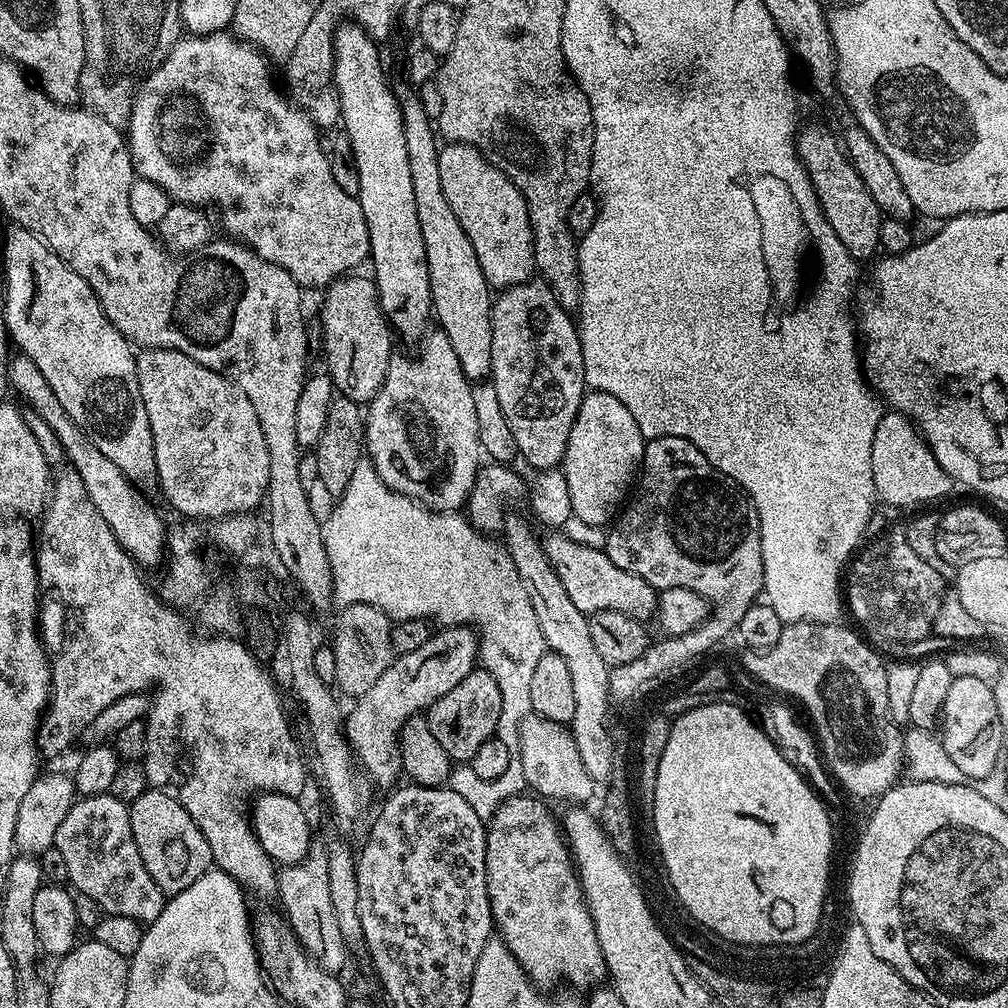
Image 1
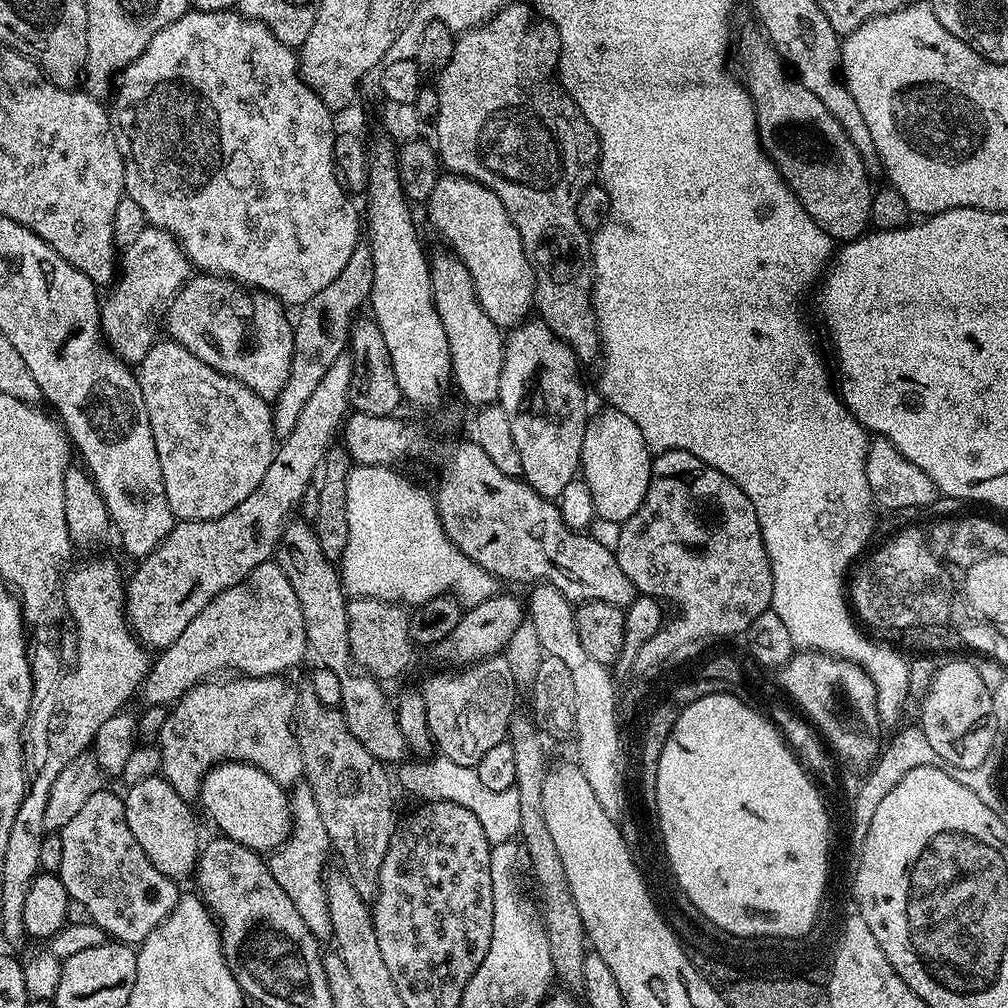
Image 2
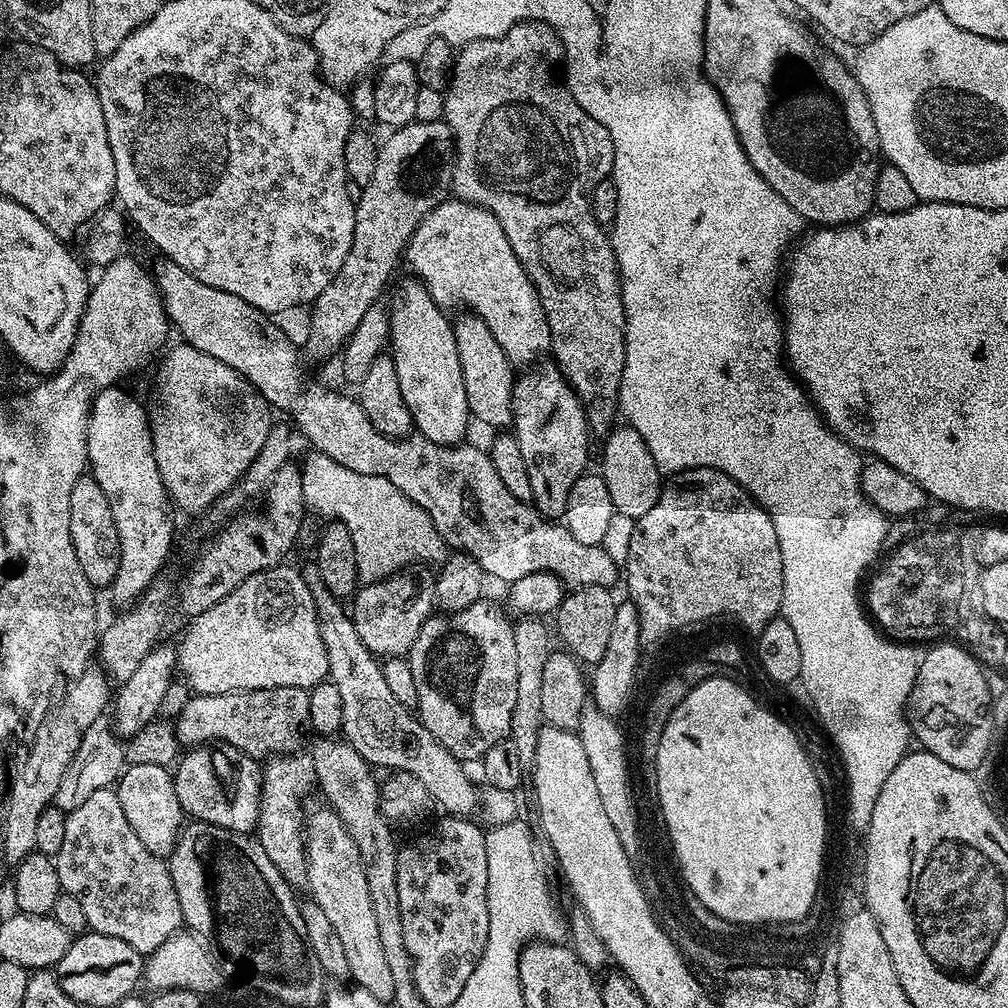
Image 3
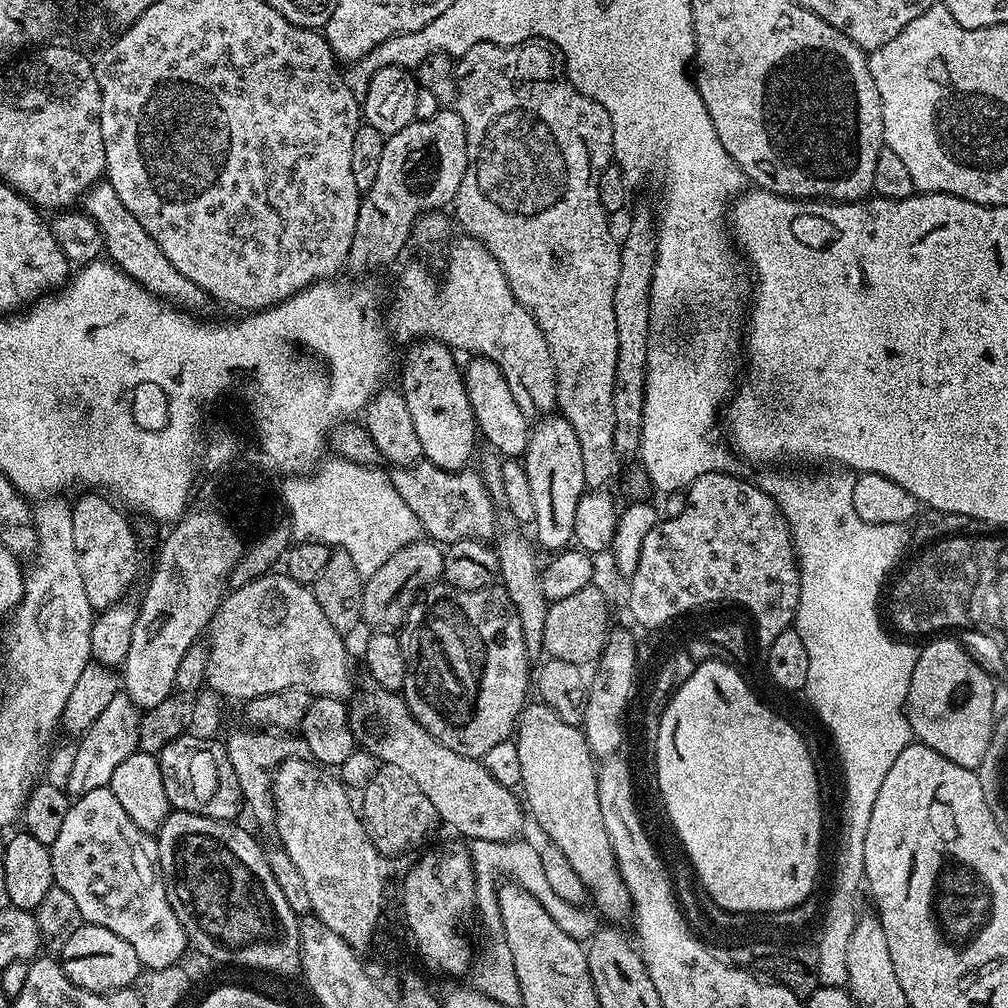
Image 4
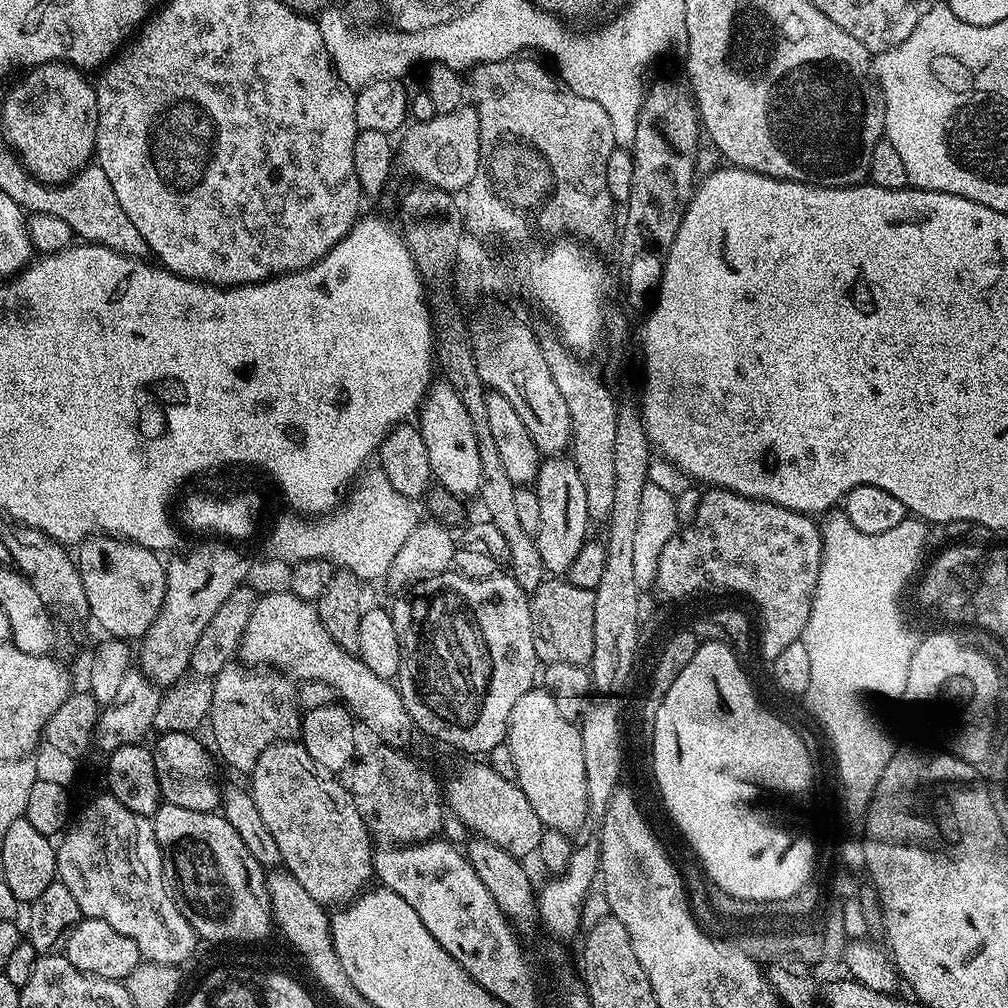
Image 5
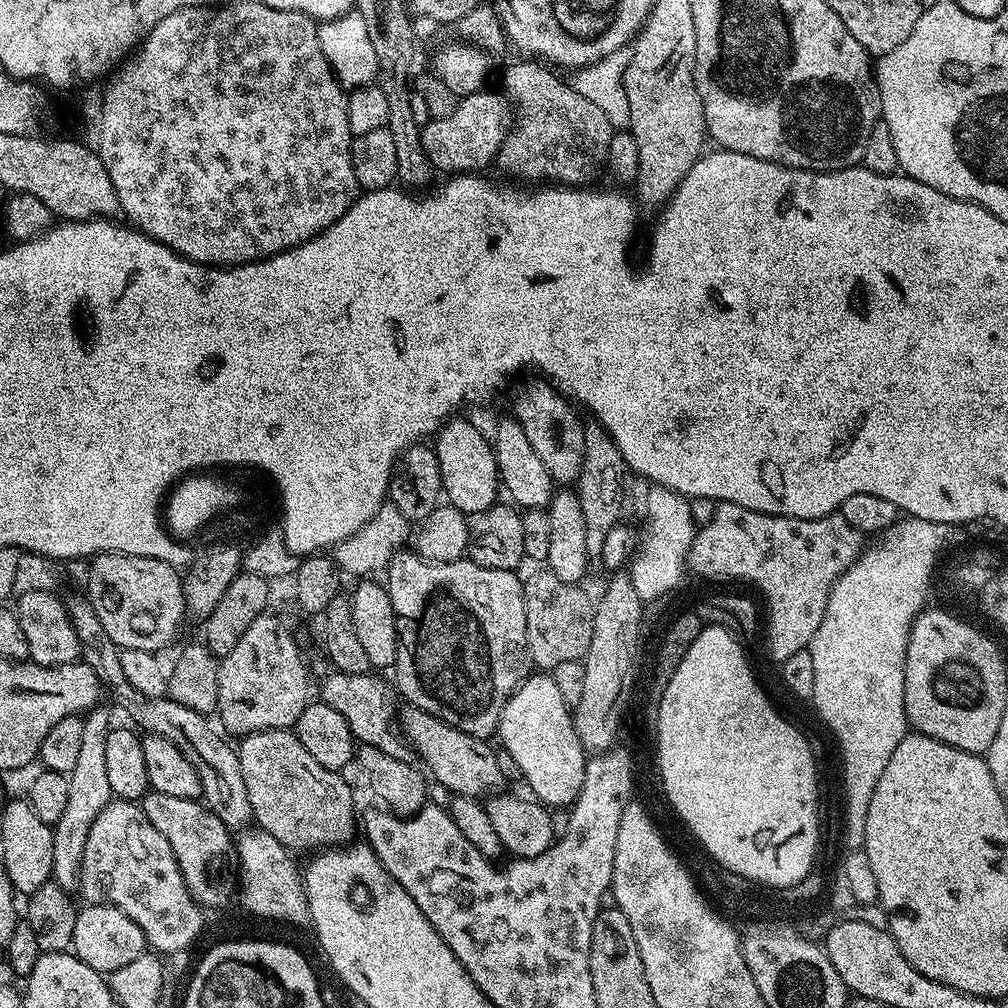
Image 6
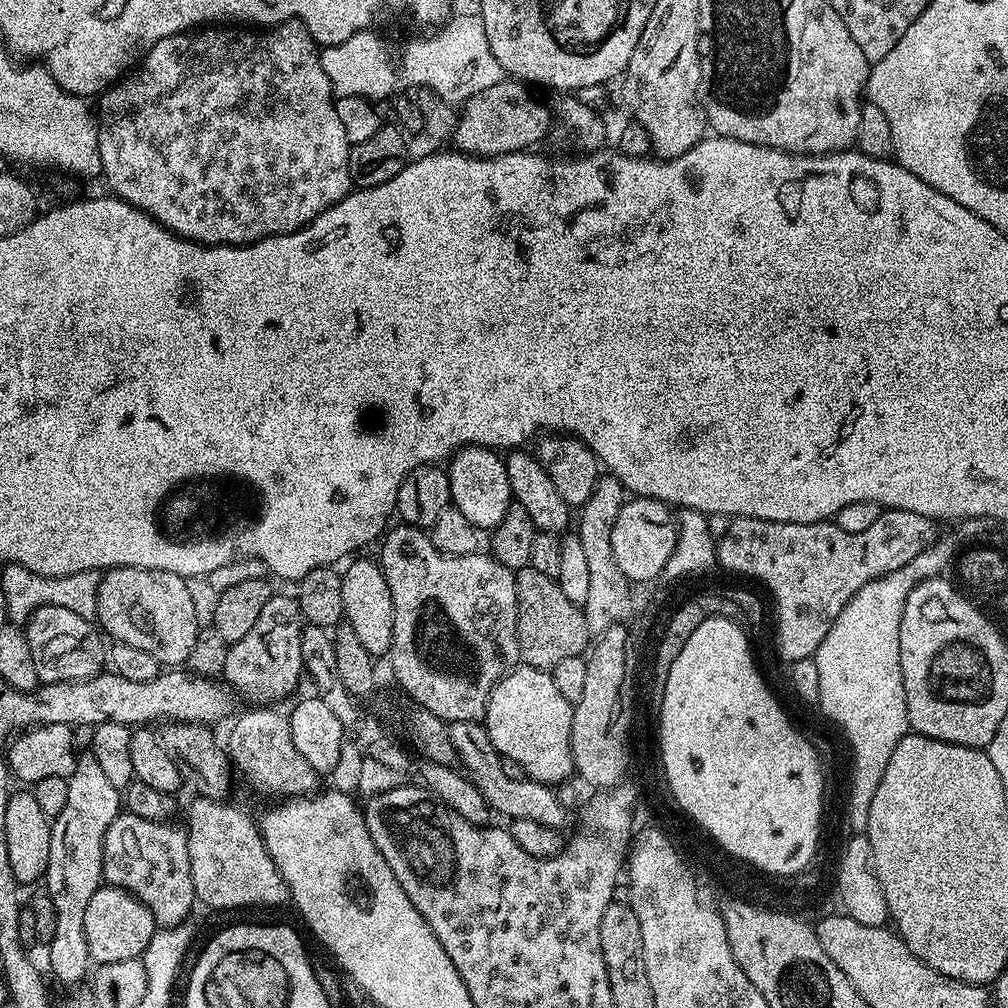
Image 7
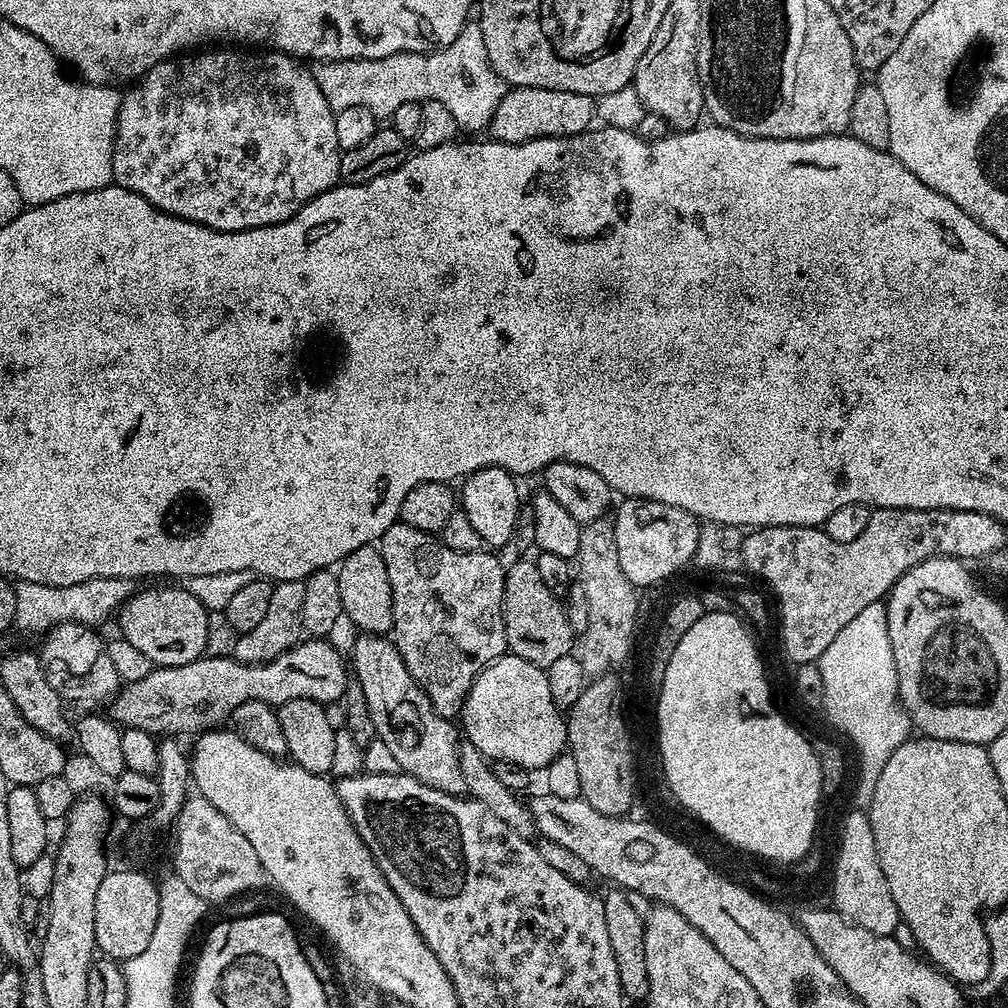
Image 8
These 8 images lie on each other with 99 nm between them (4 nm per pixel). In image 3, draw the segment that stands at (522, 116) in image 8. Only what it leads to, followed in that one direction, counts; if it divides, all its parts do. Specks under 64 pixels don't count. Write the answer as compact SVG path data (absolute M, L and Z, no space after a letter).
M443 120L438 122L413 123L397 128L391 133L385 144L378 147L378 166L374 166L374 174L370 182L366 182L359 189L355 197L356 213L354 214L354 242L350 242L350 254L346 254L346 262L342 262L342 270L334 274L334 282L318 294L318 298L311 305L312 321L308 324L308 341L305 342L303 351L313 356L316 360L324 360L327 356L335 357L343 349L346 341L352 337L358 322L362 322L362 314L370 310L381 299L384 287L396 268L396 263L401 263L405 255L408 239L434 206L443 200L449 199L452 192L452 167L456 165L456 142L452 139L450 126Z

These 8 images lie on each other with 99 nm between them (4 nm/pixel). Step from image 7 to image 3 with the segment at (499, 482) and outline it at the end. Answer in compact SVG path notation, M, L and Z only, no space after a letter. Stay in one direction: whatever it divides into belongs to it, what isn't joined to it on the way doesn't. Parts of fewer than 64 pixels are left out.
M407 278L396 288L390 303L390 355L398 370L398 386L402 386L402 398L412 415L415 431L430 442L455 446L465 439L470 425L470 413L466 402L466 385L462 382L462 362L458 362L458 342L454 342L453 321L447 320L445 309L430 298L426 286L415 278Z

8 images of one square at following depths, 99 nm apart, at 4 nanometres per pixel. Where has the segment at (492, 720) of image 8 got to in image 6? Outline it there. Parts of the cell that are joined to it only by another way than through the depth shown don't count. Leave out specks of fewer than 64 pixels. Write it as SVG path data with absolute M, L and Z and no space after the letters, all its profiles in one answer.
M533 674L521 682L520 687L513 692L500 715L498 740L502 747L514 757L514 762L518 762L523 783L526 782L532 787L531 795L539 803L545 806L575 804L576 796L582 790L584 781L586 750L574 730L570 705L562 698L562 693L558 691L558 685L550 674Z

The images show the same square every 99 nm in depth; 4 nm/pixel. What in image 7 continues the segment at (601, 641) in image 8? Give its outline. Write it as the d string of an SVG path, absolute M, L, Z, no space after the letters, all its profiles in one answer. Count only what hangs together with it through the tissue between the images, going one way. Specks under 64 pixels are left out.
M604 474L594 486L594 494L590 494L590 498L578 512L580 515L578 535L590 573L590 592L582 607L588 631L592 634L604 632L615 624L624 624L632 614L632 585L626 574L622 574L618 561L614 559L614 546L610 546L610 534L614 534L614 521L623 510L625 499L626 489L622 486L622 482L618 482L618 478L610 474Z

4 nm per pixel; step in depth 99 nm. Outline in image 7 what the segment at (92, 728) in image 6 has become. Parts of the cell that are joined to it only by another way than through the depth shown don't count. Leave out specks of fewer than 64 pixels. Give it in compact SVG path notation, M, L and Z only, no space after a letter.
M90 754L77 755L74 774L68 776L69 792L62 814L52 820L50 834L50 862L42 881L46 893L53 900L57 925L53 938L46 945L48 964L64 984L76 984L90 972L90 957L86 946L86 906L102 886L102 846L110 822L122 811L121 789L106 779L98 767L98 758Z

